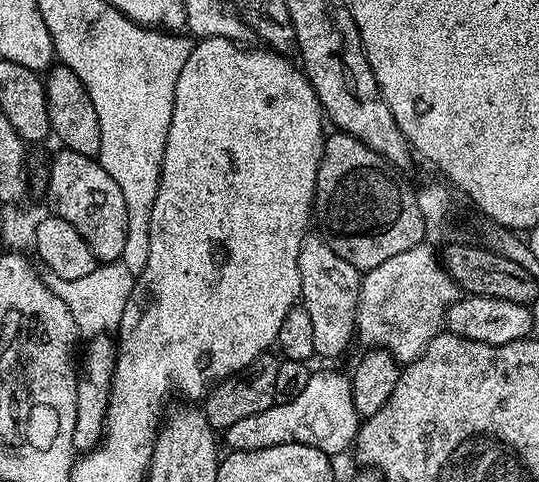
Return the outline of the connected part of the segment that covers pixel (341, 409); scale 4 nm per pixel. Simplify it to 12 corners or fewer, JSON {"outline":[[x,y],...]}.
{"outline":[[310,372],[289,401],[224,430],[233,451],[354,444],[359,418],[341,373]]}

